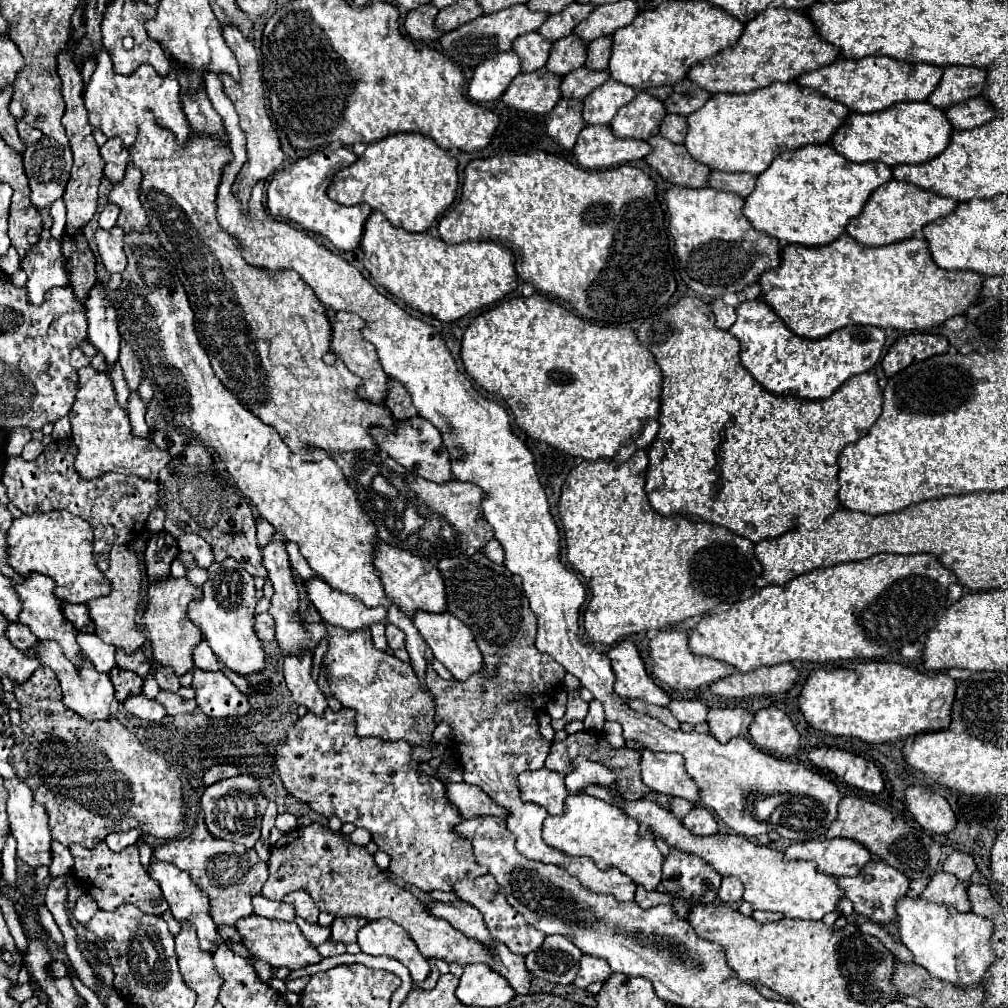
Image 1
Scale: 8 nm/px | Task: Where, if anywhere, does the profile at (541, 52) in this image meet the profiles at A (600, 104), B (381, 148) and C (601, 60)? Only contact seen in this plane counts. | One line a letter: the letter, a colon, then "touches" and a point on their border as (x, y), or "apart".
A: apart
B: apart
C: apart

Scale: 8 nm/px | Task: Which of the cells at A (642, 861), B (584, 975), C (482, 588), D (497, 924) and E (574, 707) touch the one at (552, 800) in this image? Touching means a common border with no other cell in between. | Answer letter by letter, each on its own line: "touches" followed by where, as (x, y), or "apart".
A: touches (564, 807)
B: apart
C: touches (527, 800)
D: apart
E: apart

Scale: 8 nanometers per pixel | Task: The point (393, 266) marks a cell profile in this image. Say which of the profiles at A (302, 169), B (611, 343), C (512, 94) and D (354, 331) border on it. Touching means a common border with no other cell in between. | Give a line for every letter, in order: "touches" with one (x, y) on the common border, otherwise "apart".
A: touches (362, 229)
B: touches (498, 301)
C: apart
D: apart

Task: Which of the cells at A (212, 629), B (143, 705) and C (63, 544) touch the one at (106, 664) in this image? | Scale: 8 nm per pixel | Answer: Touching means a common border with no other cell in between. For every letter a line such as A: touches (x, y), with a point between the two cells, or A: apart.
A: apart
B: apart
C: touches (85, 631)

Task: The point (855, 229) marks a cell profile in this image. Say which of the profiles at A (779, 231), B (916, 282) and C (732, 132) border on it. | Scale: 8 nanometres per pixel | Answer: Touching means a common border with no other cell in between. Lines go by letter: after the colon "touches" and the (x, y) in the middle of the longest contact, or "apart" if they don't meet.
A: touches (865, 202)
B: touches (877, 246)
C: apart

